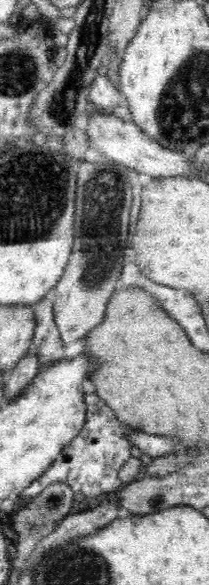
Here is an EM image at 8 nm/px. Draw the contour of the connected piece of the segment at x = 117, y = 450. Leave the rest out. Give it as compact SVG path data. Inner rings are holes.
M86 393L86 425L82 432L70 442L68 446L62 449L62 452L54 459L54 462L37 478L34 479L21 492L22 498L36 498L42 494L42 491L50 484L55 482L66 482L74 491L74 500L92 499L108 497L112 492L122 488L123 482L118 478L118 472L126 461L131 457L130 450L132 445L128 442L123 432L129 427L128 424L120 424L115 412L103 401L97 393Z

